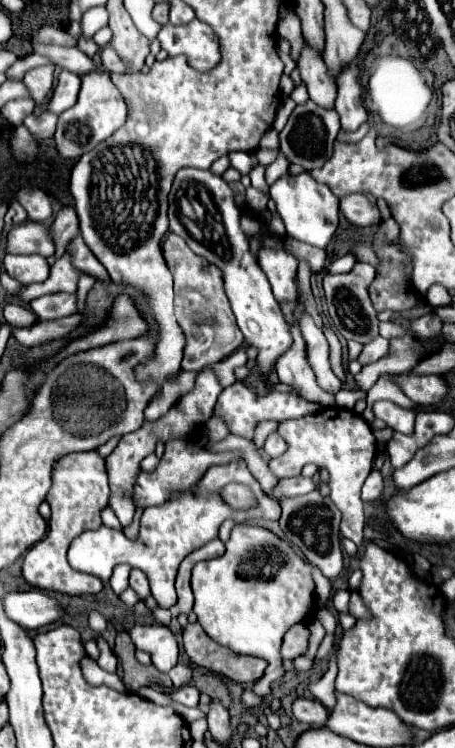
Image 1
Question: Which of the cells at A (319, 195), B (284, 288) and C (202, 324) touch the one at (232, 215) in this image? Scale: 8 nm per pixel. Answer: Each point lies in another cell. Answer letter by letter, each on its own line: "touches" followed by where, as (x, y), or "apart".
A: apart
B: touches (268, 281)
C: touches (222, 276)

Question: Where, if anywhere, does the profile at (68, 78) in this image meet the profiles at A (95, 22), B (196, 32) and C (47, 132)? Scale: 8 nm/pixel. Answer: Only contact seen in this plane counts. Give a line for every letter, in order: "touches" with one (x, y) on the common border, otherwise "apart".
A: apart
B: apart
C: touches (52, 112)

